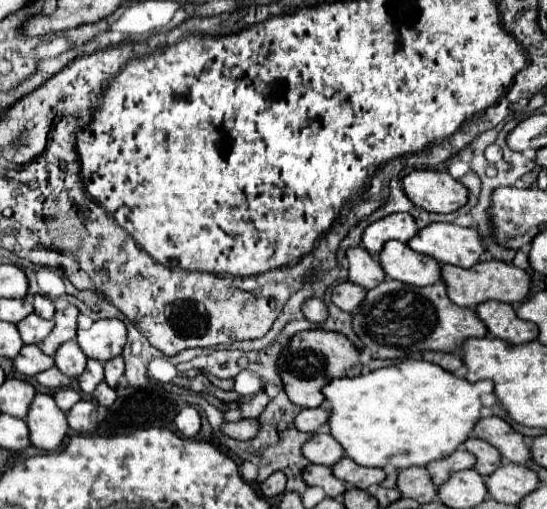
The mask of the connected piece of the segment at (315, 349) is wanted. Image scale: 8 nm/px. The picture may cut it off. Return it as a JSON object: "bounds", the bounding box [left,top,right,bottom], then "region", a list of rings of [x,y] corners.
{"bounds":[278,329,362,407],"region":[[[308,329],[296,333],[284,353],[278,357],[278,375],[284,383],[288,399],[298,407],[320,407],[324,403],[322,387],[336,377],[356,377],[362,371],[358,349],[340,333],[324,329]]]}

